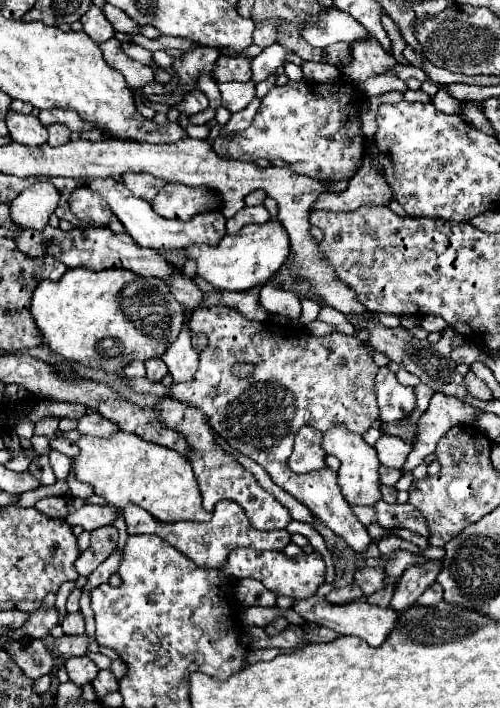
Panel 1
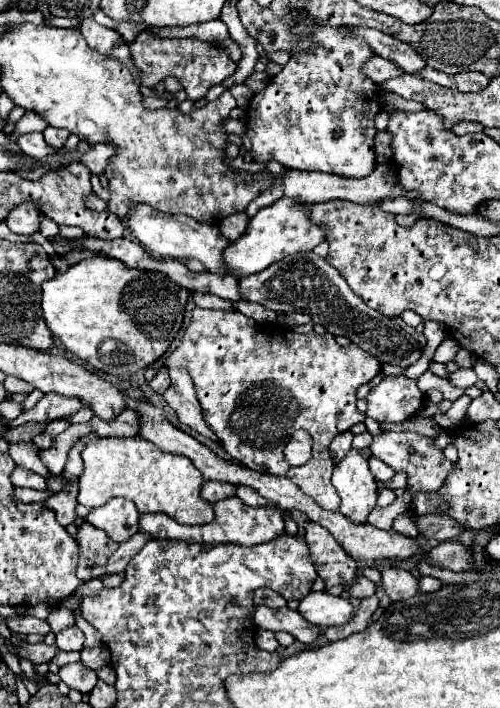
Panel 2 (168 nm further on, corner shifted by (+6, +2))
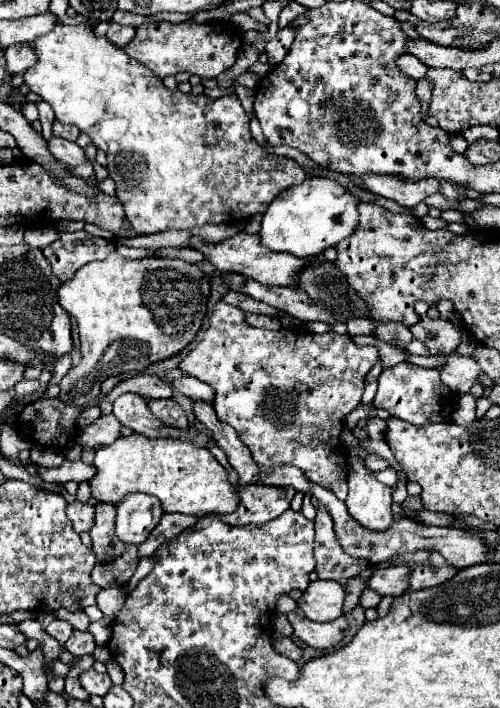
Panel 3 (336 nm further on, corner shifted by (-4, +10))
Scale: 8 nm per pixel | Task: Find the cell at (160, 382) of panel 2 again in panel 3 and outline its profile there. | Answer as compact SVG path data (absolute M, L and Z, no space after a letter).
M181 376L181 378L173 380L171 386L173 386L177 392L181 392L181 394L185 394L185 396L189 396L189 398L195 398L195 400L199 400L199 398L203 398L203 400L213 400L213 388L209 388L209 386L203 384L201 380L195 380L193 376Z

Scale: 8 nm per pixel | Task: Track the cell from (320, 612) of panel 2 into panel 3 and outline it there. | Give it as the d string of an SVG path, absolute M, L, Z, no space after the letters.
M317 580L309 584L309 588L303 592L297 604L309 620L329 622L343 616L343 602L345 602L343 586L339 586L337 582Z

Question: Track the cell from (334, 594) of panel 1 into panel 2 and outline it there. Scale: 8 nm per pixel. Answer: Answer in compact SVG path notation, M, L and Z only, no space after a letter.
M359 576L359 578L351 584L349 594L351 594L353 598L367 598L367 596L373 596L373 594L375 594L375 584L373 584L369 578Z

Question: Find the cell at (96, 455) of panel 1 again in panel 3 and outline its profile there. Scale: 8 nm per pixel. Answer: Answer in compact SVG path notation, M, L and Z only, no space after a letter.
M143 434L119 436L113 444L95 450L95 468L97 474L91 480L91 494L97 502L119 502L127 492L145 492L161 500L163 512L181 512L191 516L205 514L229 514L237 508L235 486L227 482L225 468L215 460L207 448L197 448L185 440L173 438L147 438Z

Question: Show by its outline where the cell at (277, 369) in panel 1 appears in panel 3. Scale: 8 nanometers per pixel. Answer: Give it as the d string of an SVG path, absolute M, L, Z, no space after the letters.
M217 302L209 328L203 340L197 342L187 356L181 358L179 370L187 372L201 382L207 382L215 390L213 408L217 418L235 428L241 442L251 450L257 464L293 464L299 466L307 478L323 488L331 490L339 500L347 498L347 454L339 440L343 432L343 418L355 410L363 396L365 374L381 360L375 346L357 346L347 334L303 334L287 328L259 330L245 320L245 312Z

